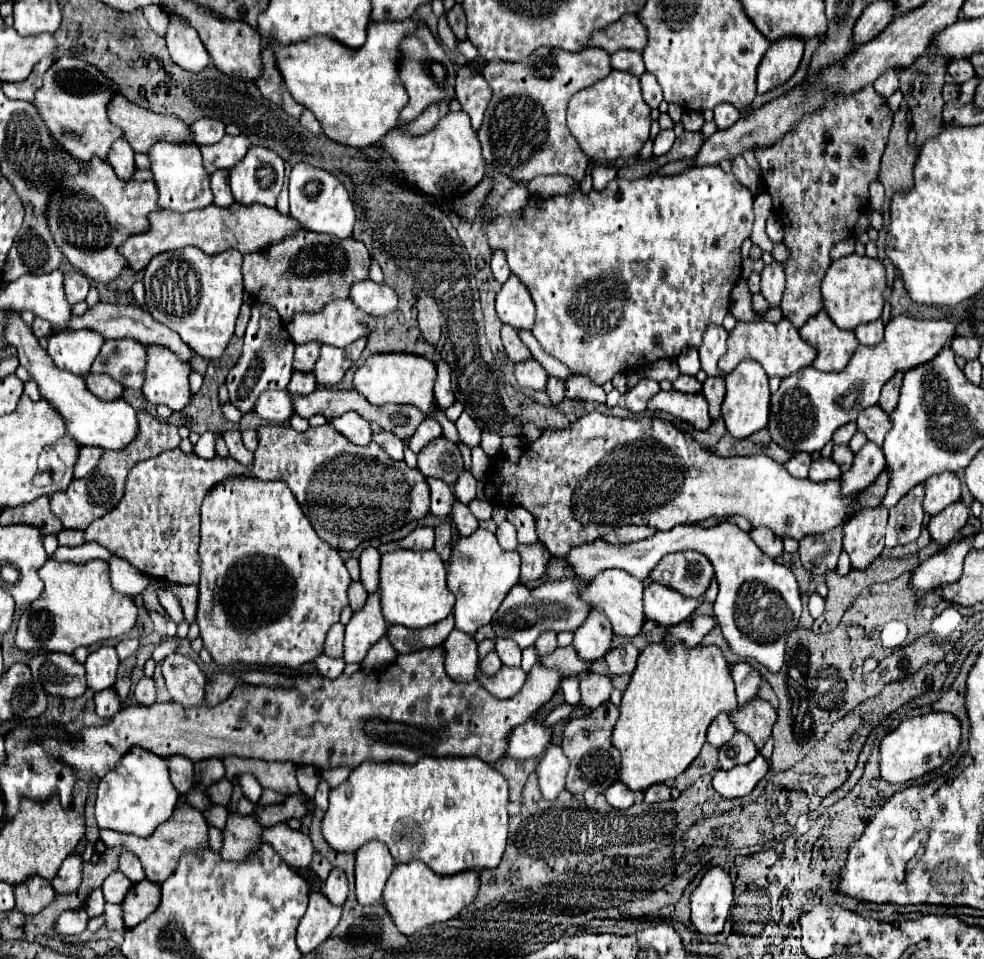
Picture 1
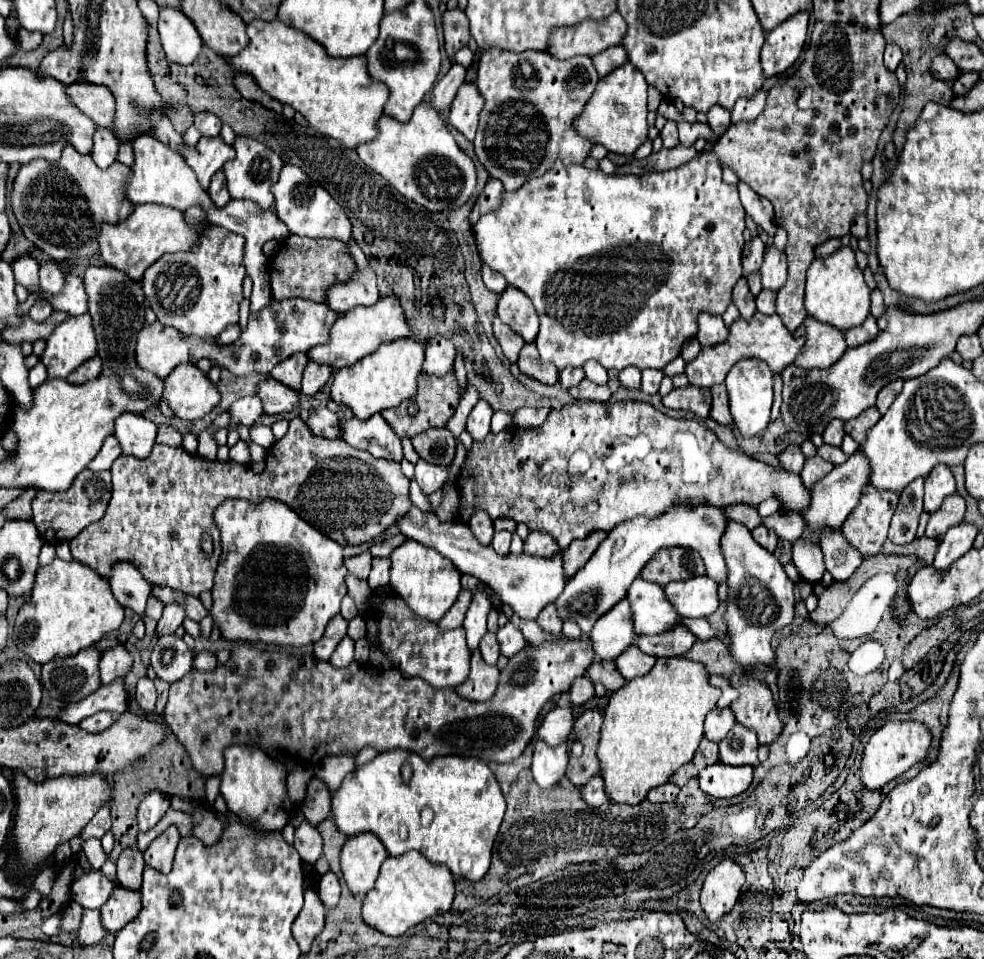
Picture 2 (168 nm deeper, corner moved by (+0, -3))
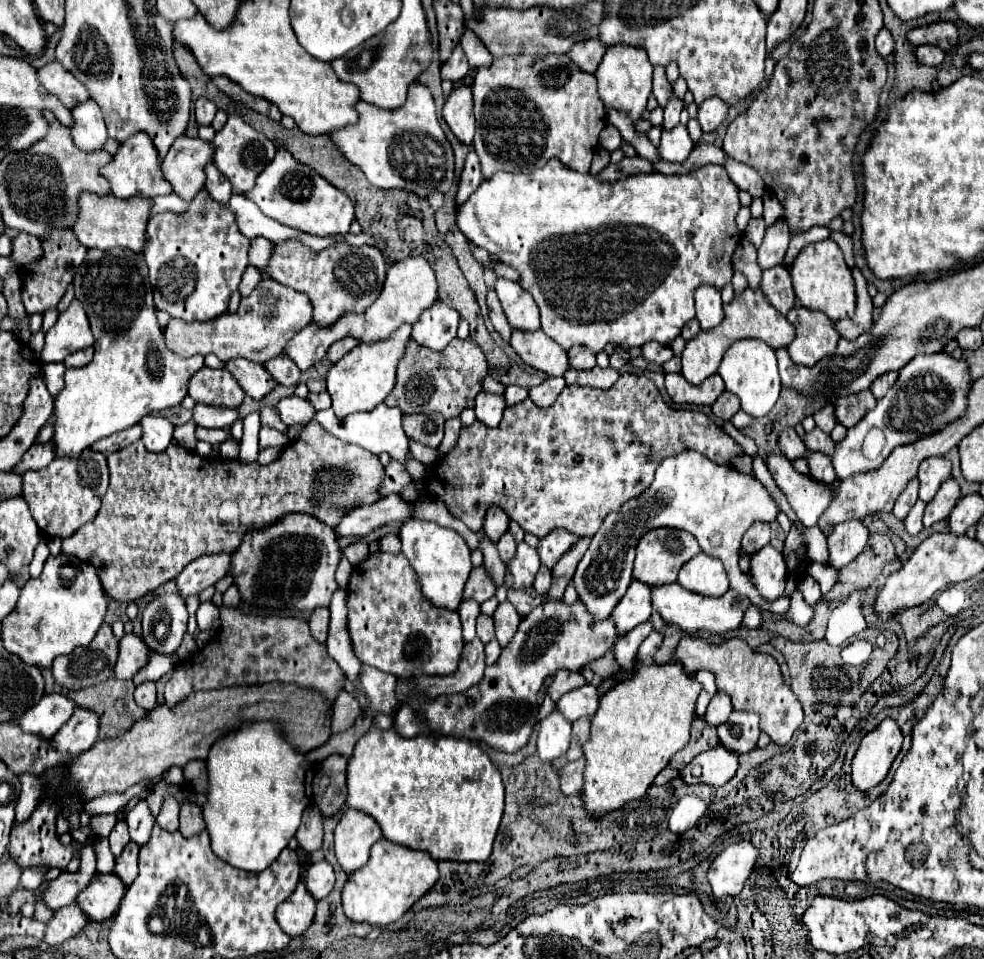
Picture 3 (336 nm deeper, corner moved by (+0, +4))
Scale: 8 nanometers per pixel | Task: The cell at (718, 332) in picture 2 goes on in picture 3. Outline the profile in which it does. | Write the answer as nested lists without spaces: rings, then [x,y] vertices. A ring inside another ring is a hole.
[[[699,287],[695,293],[695,309],[697,309],[697,321],[703,331],[717,327],[723,321],[723,303],[721,295],[715,287]]]

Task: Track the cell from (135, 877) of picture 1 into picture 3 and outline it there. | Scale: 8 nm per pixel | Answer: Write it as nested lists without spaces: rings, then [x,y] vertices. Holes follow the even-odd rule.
[[[129,841],[123,853],[115,859],[115,873],[121,877],[125,885],[133,883],[133,879],[137,877],[137,857],[139,857],[139,847],[137,843]]]

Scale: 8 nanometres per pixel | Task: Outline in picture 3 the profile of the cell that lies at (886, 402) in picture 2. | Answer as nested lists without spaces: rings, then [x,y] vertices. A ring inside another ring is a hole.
[[[889,371],[889,373],[885,373],[885,375],[881,375],[881,377],[877,377],[875,381],[873,381],[873,385],[871,385],[871,393],[875,395],[875,399],[881,399],[891,387],[893,387],[893,383],[897,381],[897,371]]]

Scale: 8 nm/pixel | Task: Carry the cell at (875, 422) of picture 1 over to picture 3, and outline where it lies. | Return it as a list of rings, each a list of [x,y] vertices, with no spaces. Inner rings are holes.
[[[861,391],[857,395],[847,395],[835,403],[835,415],[837,421],[845,427],[853,427],[859,423],[859,419],[865,417],[867,411],[875,407],[875,397],[871,391]]]

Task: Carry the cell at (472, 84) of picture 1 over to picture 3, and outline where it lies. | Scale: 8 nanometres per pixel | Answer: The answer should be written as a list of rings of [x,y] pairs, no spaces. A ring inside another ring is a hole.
[[[471,87],[453,89],[443,105],[443,119],[461,143],[471,143],[475,133],[473,119],[473,91]]]

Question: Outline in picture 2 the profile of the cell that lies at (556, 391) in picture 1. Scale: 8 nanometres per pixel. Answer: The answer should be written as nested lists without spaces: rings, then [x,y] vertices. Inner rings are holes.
[[[579,366],[579,368],[565,368],[565,370],[561,370],[561,374],[559,374],[559,384],[565,388],[565,390],[569,390],[569,388],[573,388],[573,386],[577,386],[581,380],[585,378],[585,372],[583,372],[583,368]]]

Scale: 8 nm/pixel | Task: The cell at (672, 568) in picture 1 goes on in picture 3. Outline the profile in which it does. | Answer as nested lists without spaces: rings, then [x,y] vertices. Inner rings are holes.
[[[655,529],[655,531],[649,531],[647,535],[641,537],[641,541],[637,545],[633,577],[637,581],[647,583],[647,585],[673,583],[673,581],[677,581],[679,569],[689,559],[693,559],[693,555],[697,555],[697,553],[701,553],[699,543],[691,535],[687,535],[685,531],[677,531],[677,529]]]

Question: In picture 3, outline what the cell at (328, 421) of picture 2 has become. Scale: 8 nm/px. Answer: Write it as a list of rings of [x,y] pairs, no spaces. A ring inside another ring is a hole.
[[[297,395],[281,399],[275,409],[281,415],[281,421],[285,425],[297,425],[297,423],[309,423],[313,421],[313,415],[317,413],[317,409],[313,409],[313,405],[307,399],[301,399]]]

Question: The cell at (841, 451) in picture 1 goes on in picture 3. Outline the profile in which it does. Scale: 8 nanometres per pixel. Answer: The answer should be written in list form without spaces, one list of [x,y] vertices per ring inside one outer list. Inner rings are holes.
[[[815,427],[811,433],[805,435],[805,447],[807,447],[809,451],[821,451],[821,453],[825,453],[825,455],[833,455],[835,443],[833,443],[833,439],[831,439],[827,433],[823,433],[821,429]]]

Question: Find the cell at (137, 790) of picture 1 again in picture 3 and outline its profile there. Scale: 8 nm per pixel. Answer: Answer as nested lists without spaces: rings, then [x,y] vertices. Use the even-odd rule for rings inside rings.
[[[137,803],[129,815],[127,815],[127,825],[129,825],[129,833],[131,833],[131,841],[145,845],[149,841],[149,831],[153,831],[155,825],[155,817],[151,815],[147,803]]]

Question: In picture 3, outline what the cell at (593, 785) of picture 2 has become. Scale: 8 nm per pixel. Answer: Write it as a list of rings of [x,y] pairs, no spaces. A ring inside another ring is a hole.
[[[585,759],[571,761],[563,767],[563,771],[561,771],[561,791],[565,795],[581,795],[583,769],[585,769]]]

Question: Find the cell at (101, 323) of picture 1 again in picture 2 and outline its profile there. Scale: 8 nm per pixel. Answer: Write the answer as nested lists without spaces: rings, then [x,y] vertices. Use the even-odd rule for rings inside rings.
[[[53,312],[45,322],[33,322],[29,316],[23,318],[19,326],[5,326],[1,330],[1,336],[5,342],[35,342],[39,338],[47,340],[49,334],[65,320],[63,312]]]

